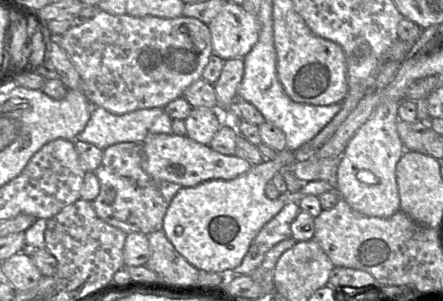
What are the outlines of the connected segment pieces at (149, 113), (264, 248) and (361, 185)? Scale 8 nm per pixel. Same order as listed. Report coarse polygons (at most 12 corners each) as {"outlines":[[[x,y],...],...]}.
{"outlines":[[[93,106],[75,141],[143,143],[164,108],[116,115]],[[286,204],[259,231],[236,275],[250,275],[266,253],[292,238],[300,211]],[[385,100],[340,157],[335,190],[356,212],[400,211],[399,100]]]}

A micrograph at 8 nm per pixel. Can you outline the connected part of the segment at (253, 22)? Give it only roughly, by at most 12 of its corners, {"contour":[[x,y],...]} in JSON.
{"contour":[[226,1],[208,24],[212,51],[244,58],[259,39],[256,15]]}

